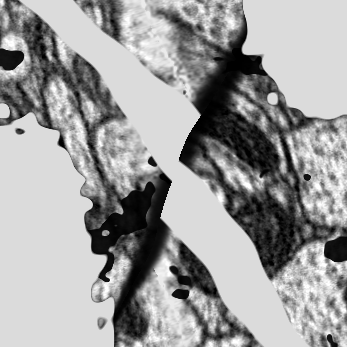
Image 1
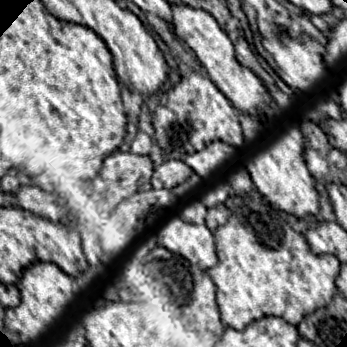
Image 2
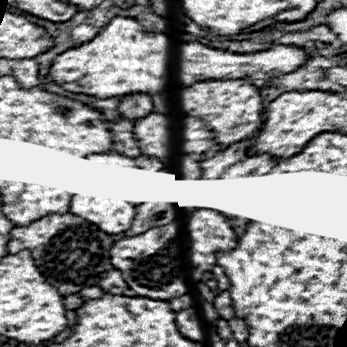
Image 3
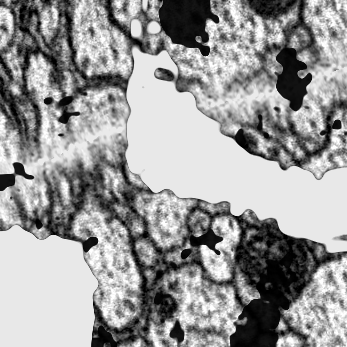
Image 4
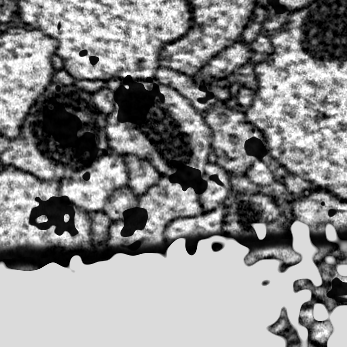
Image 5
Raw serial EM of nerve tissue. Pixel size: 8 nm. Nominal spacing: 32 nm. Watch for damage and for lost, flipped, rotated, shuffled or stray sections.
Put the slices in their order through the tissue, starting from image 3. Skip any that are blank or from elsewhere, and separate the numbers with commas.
3, 4, 1, 5, 2

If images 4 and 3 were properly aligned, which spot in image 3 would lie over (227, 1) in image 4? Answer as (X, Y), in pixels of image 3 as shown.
(303, 304)

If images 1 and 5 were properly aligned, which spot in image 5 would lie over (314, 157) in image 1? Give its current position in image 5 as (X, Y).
(127, 54)

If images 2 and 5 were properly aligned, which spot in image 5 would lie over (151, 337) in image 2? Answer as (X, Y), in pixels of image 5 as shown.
(9, 87)

